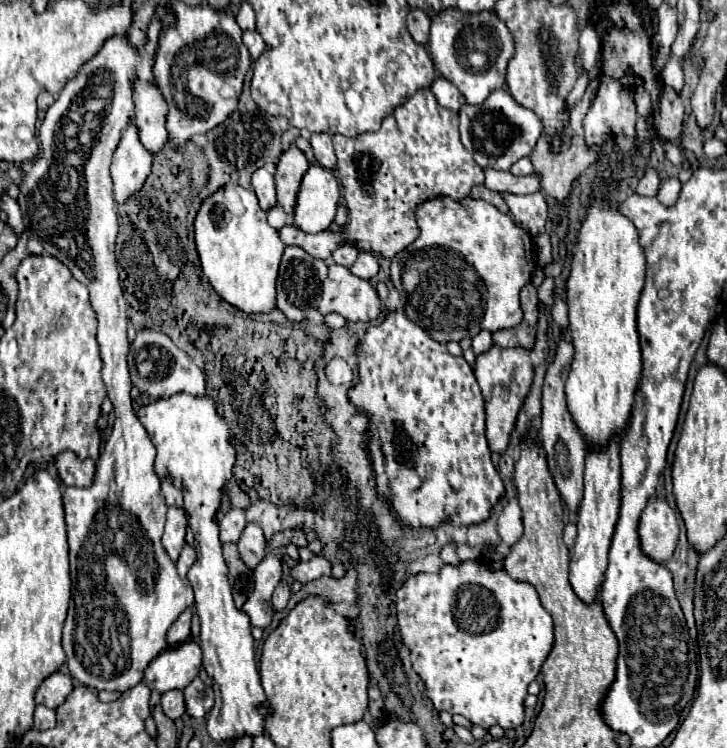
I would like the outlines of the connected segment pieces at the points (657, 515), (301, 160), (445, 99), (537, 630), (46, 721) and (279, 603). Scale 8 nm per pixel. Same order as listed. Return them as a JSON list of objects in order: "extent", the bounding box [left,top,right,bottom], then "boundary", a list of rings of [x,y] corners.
[{"extent":[638,499,678,563],"boundary":[[[656,499],[656,503],[644,507],[638,523],[638,539],[642,553],[652,561],[664,563],[672,557],[678,541],[678,519],[666,499]]]},{"extent":[276,145,310,215],"boundary":[[[290,145],[290,149],[286,149],[280,155],[280,161],[276,163],[276,195],[278,195],[278,203],[284,207],[284,211],[288,215],[292,215],[294,205],[296,205],[296,193],[300,187],[300,181],[304,177],[304,173],[308,171],[310,163],[306,159],[306,155],[296,147]]]},{"extent":[430,77,466,111],"boundary":[[[436,77],[436,81],[430,85],[430,91],[434,93],[436,101],[446,109],[458,111],[466,103],[464,95],[450,81],[444,81],[444,77]]]},{"extent":[396,561,552,729],"boundary":[[[482,561],[442,565],[438,573],[416,573],[396,591],[398,629],[410,649],[414,671],[426,685],[428,697],[438,711],[460,713],[484,729],[500,725],[516,729],[524,721],[524,697],[528,683],[536,679],[552,649],[552,617],[542,607],[534,585],[508,577],[504,569],[492,569]]]},{"extent":[34,705,56,731],"boundary":[[[38,705],[34,711],[34,729],[44,731],[44,729],[52,729],[54,725],[56,725],[56,711],[44,705]]]},{"extent":[272,583,290,611],"boundary":[[[280,583],[272,595],[272,609],[282,611],[286,607],[288,599],[290,599],[290,587],[286,583]]]}]

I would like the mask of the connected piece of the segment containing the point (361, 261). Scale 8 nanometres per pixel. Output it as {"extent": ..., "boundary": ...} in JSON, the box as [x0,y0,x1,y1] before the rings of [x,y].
{"extent":[350,251,378,279],"boundary":[[[362,251],[350,271],[362,279],[372,279],[378,273],[378,261],[370,251]]]}

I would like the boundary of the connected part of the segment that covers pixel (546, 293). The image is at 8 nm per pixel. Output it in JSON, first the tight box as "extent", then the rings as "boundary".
{"extent":[538,277,556,305],"boundary":[[[546,277],[542,285],[538,287],[538,299],[544,305],[552,305],[552,297],[556,295],[556,283],[553,278]]]}

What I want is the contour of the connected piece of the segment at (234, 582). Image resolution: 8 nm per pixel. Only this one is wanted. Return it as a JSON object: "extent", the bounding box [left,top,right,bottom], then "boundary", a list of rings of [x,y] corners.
{"extent":[222,543,254,609],"boundary":[[[224,543],[222,553],[224,553],[224,561],[228,565],[228,581],[232,587],[234,603],[238,609],[242,609],[242,605],[246,603],[246,599],[250,597],[250,593],[254,589],[254,575],[248,569],[248,565],[240,559],[234,543]]]}

